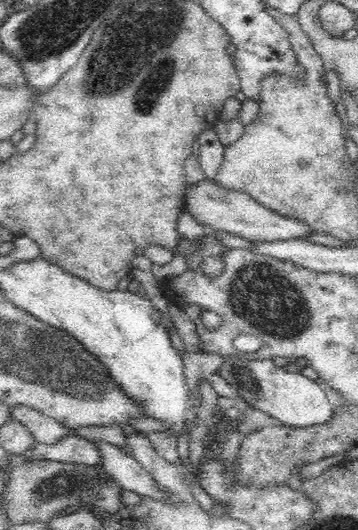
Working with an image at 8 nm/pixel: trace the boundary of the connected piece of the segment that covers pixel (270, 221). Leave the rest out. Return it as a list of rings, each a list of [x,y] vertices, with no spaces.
[[[206,179],[197,184],[188,184],[185,201],[185,211],[207,229],[224,231],[246,238],[252,242],[278,242],[290,239],[304,239],[316,233],[306,223],[301,223],[296,218],[289,218],[260,205],[246,192],[222,187],[214,179]]]

